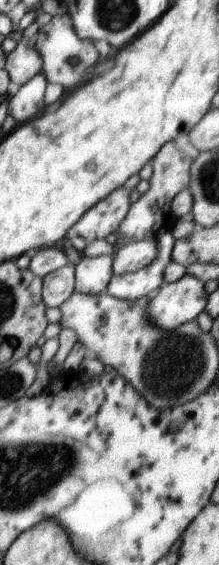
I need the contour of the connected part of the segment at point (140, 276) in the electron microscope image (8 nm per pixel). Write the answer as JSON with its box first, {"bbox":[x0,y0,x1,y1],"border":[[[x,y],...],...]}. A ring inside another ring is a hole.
{"bbox":[106,231,176,301],"border":[[[169,231],[158,240],[158,243],[159,255],[149,267],[136,272],[123,273],[123,275],[114,275],[106,292],[119,299],[127,299],[127,301],[137,301],[137,299],[156,294],[164,284],[163,273],[167,265],[172,262],[171,255],[176,240]]]}

